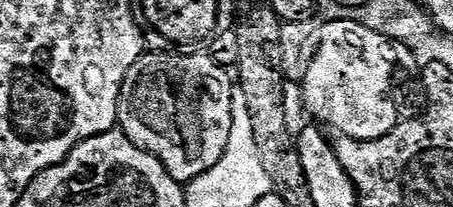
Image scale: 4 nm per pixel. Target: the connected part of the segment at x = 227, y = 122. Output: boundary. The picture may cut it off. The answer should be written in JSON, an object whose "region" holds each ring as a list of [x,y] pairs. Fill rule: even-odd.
{"region":[[[146,53],[129,70],[121,86],[117,102],[117,122],[120,130],[136,147],[156,157],[167,173],[182,185],[188,185],[200,175],[208,173],[223,157],[231,137],[231,105],[235,90],[234,80],[213,59],[201,53]]]}

